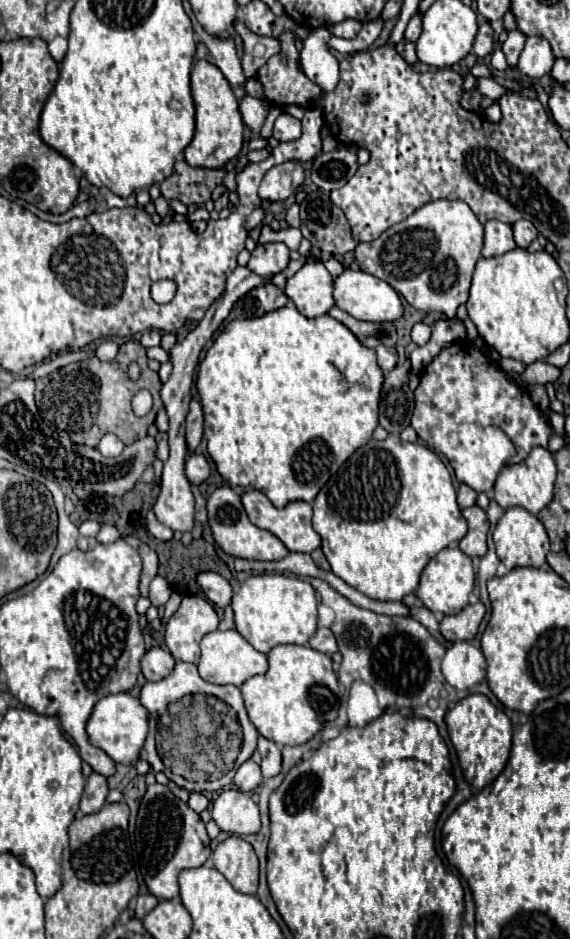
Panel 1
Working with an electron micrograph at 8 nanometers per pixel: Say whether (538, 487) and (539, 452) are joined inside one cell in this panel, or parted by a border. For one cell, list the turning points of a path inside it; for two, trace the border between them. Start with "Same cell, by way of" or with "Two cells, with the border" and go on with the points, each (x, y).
Same cell, by way of (542, 471)

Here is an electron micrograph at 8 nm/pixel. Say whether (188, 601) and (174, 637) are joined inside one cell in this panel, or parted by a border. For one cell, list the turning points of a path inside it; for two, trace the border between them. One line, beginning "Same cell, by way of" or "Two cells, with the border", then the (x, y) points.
Same cell, by way of (193, 622)

